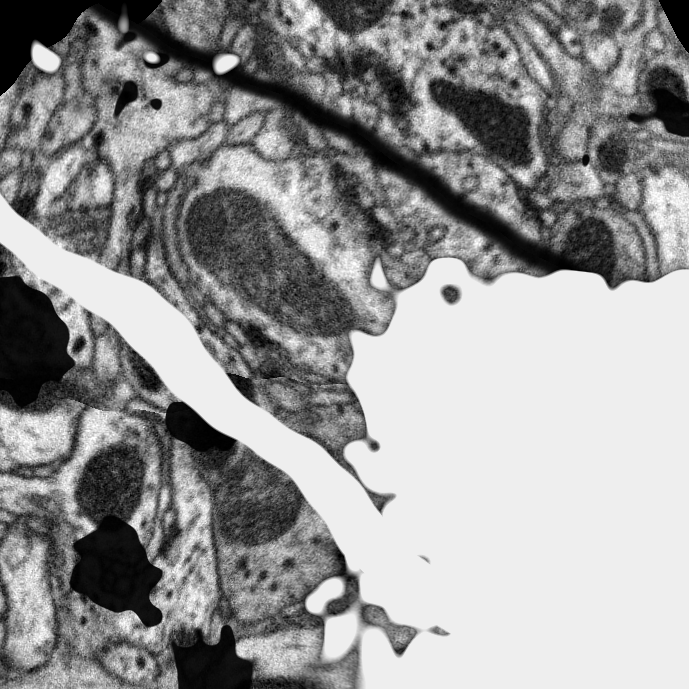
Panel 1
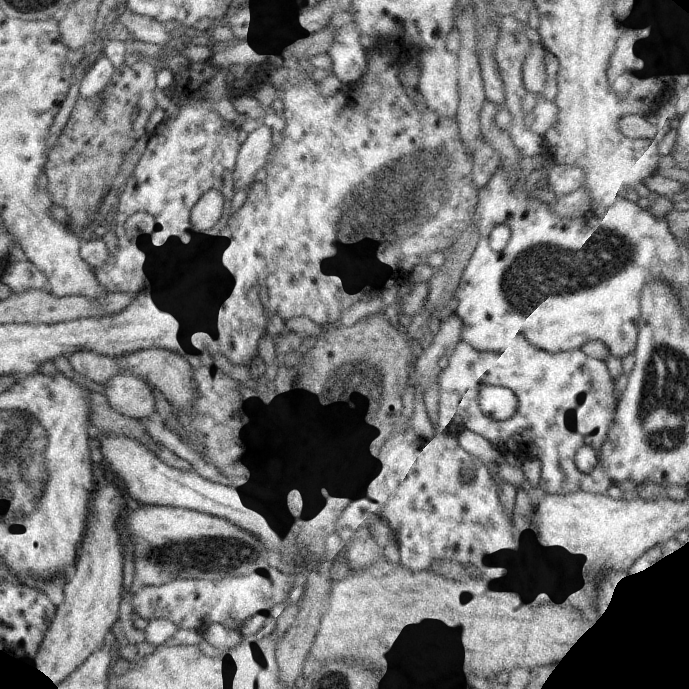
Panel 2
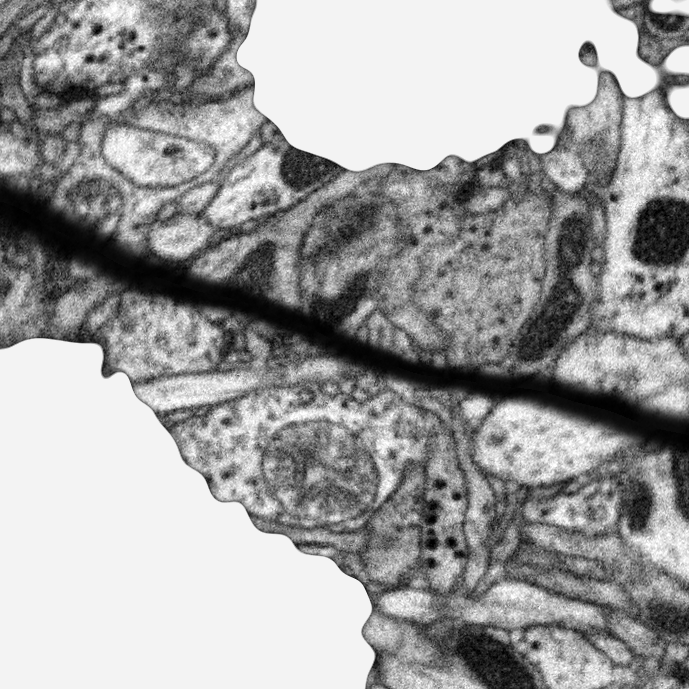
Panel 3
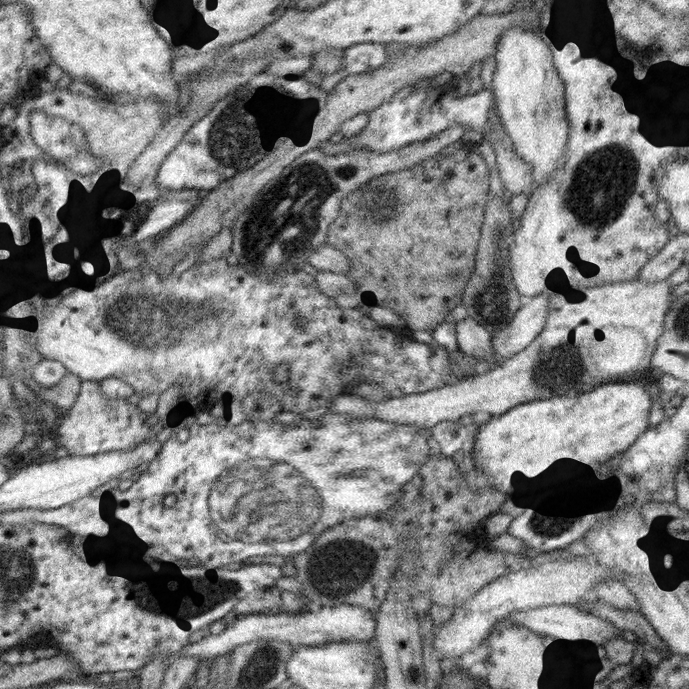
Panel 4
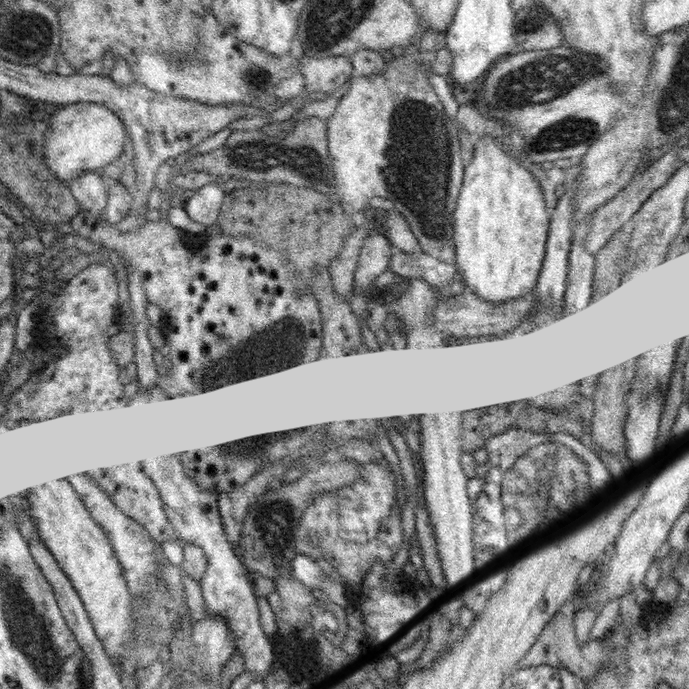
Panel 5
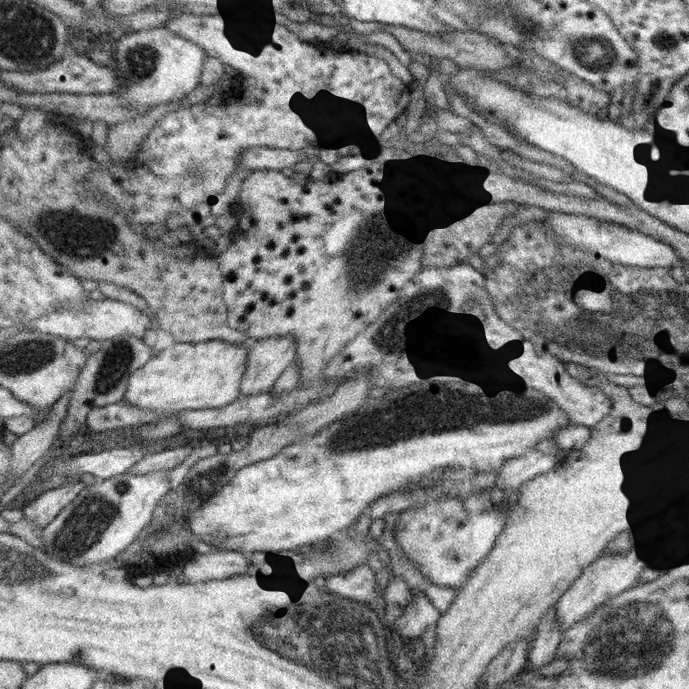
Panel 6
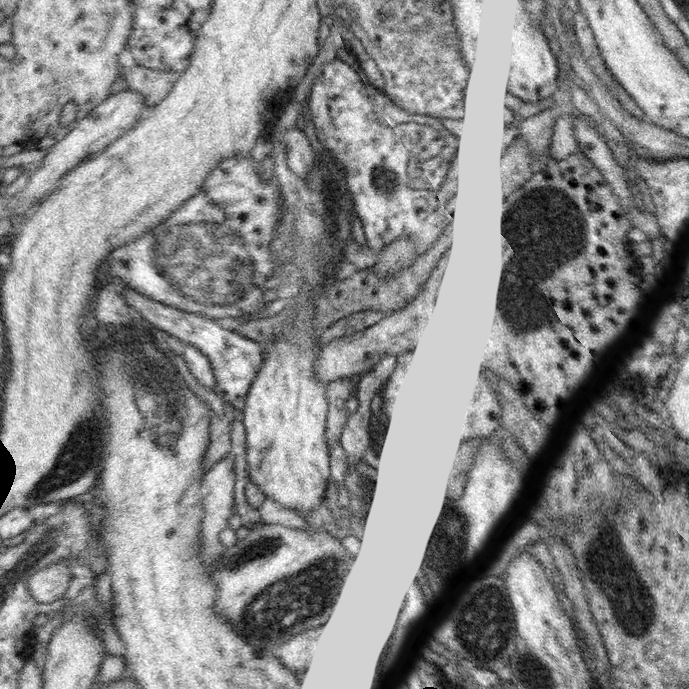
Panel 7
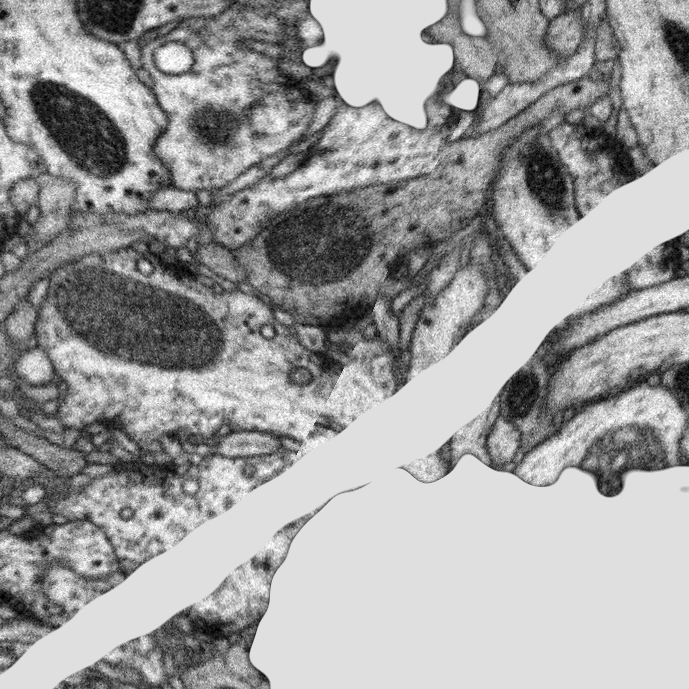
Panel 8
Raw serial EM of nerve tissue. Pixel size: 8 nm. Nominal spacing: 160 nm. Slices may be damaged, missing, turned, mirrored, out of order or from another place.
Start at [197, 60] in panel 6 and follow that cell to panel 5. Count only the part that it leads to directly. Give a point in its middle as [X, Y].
[84, 137]

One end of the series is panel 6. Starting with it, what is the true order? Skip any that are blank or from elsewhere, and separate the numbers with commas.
6, 7, 5, 3, 4, 1, 8, 2

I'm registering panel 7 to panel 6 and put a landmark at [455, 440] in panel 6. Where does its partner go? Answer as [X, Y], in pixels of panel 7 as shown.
[307, 221]

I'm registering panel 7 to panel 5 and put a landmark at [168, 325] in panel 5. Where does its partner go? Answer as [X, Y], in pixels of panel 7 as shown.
[629, 284]

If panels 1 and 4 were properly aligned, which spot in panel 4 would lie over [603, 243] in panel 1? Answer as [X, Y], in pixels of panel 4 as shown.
[335, 593]

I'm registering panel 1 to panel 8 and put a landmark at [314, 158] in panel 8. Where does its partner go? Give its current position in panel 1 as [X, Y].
[170, 540]

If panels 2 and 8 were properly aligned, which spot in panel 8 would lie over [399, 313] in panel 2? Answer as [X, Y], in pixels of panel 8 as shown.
[211, 256]

